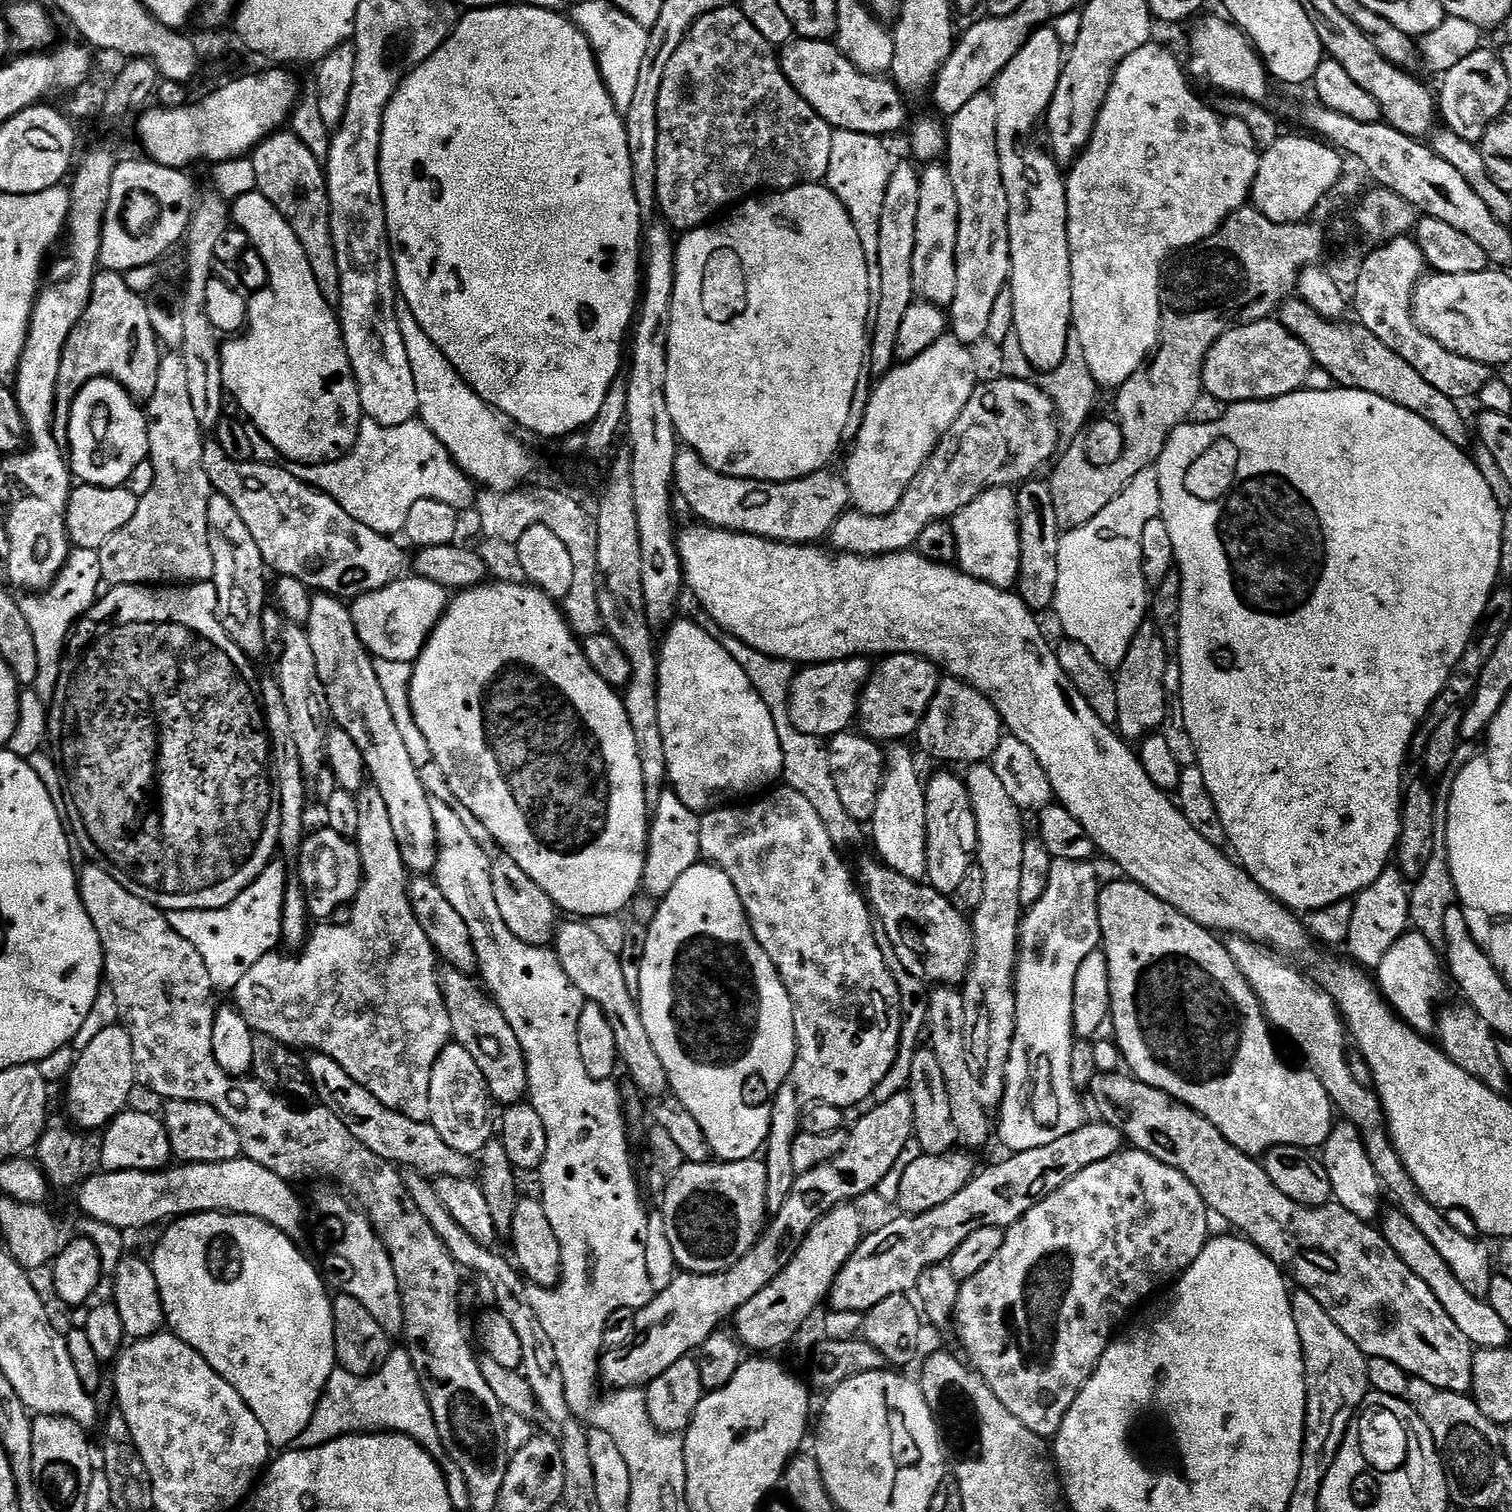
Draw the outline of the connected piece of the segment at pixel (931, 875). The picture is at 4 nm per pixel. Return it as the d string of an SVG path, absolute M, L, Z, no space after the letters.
M940 772L924 789L926 798L926 883L949 898L956 896L966 870L976 860L976 819L970 802L968 785L952 772Z

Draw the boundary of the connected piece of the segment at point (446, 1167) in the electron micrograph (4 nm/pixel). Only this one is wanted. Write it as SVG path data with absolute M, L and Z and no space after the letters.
M312 1054L307 1057L306 1071L309 1080L312 1081L312 1091L315 1099L323 1107L328 1108L338 1118L362 1146L374 1150L378 1158L389 1160L390 1163L399 1166L401 1169L413 1168L416 1172L429 1178L437 1176L450 1176L452 1178L469 1178L474 1172L473 1157L454 1150L454 1146L446 1146L442 1142L442 1134L434 1130L431 1122L414 1122L414 1118L406 1118L390 1106L382 1106L366 1086L358 1086L334 1058Z

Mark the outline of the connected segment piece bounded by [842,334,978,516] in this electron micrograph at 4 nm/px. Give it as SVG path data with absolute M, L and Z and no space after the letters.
M946 334L938 338L938 342L930 346L930 350L922 350L918 358L897 363L885 376L875 381L876 389L868 396L860 429L856 432L856 445L848 456L848 469L843 469L842 472L844 479L848 481L848 494L855 511L881 516L890 514L890 510L894 510L898 502L902 502L902 494L908 489L910 482L914 482L918 470L922 470L946 430L950 430L954 418L962 414L962 406L970 402L970 394L974 394L978 377L972 352L969 345Z

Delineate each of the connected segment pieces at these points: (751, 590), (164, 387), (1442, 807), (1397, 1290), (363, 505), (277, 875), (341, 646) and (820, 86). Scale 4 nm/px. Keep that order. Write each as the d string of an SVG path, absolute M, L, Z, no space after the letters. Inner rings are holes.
M696 527L700 528L688 528L684 533L681 531L678 536L680 560L684 563L684 583L687 591L689 593L692 591L696 595L697 602L708 611L707 615L712 621L730 633L731 636L738 638L743 644L762 654L790 660L796 666L825 664L831 660L848 660L852 656L883 658L894 656L898 652L912 652L916 656L926 657L932 664L942 666L943 671L949 677L964 680L970 686L974 686L974 690L978 690L996 707L1005 729L1022 742L1026 742L1026 746L1030 746L1030 750L1034 750L1034 758L1038 758L1042 770L1046 770L1046 774L1050 778L1053 797L1066 810L1070 810L1070 814L1074 814L1074 818L1078 818L1082 830L1086 830L1089 838L1096 843L1097 849L1101 853L1105 852L1124 871L1121 873L1127 879L1150 890L1150 894L1162 898L1162 902L1174 906L1183 916L1189 916L1191 920L1198 922L1203 928L1215 930L1220 934L1228 932L1227 934L1235 934L1249 940L1263 942L1288 958L1300 956L1308 947L1313 947L1314 941L1308 935L1308 930L1304 927L1301 917L1293 909L1279 904L1269 892L1264 892L1262 886L1258 886L1258 882L1254 882L1252 875L1245 868L1240 867L1231 855L1228 855L1229 857L1223 856L1220 853L1223 851L1217 845L1206 842L1206 838L1202 838L1202 834L1198 834L1198 830L1194 830L1194 826L1190 826L1190 822L1186 822L1186 814L1182 814L1175 799L1169 793L1161 792L1158 786L1154 786L1154 782L1150 782L1146 770L1142 770L1139 755L1133 749L1131 752L1128 749L1131 747L1109 725L1104 724L1102 718L1098 718L1098 714L1094 714L1094 710L1090 710L1090 706L1086 706L1086 698L1082 698L1082 694L1078 694L1078 690L1074 690L1070 678L1066 678L1056 657L1055 647L1042 638L1037 613L1029 609L1023 598L1015 591L990 586L984 580L975 580L952 564L930 562L926 558L922 558L920 553L915 550L891 552L885 556L855 556L849 552L829 550L827 547L825 547L826 549L820 548L824 546L816 544L780 544L776 540L767 540L761 536L727 532L724 528Z
M168 350L161 355L158 383L154 398L146 402L146 415L149 432L147 459L151 460L154 466L154 484L145 496L140 498L138 510L134 510L134 518L130 518L130 522L126 522L126 526L122 526L118 534L106 538L106 542L99 548L103 583L108 586L187 586L211 581L214 577L214 566L218 562L217 553L212 553L213 537L208 527L210 498L214 495L214 489L204 465L206 436L198 426L198 418L190 402L186 362L179 351Z
M1461 707L1452 708L1442 722L1432 732L1428 733L1428 745L1422 757L1422 763L1432 772L1444 772L1447 770L1440 786L1435 789L1435 814L1434 814L1434 850L1431 852L1430 861L1426 864L1419 879L1413 883L1409 893L1411 902L1411 914L1409 921L1413 929L1420 932L1430 946L1436 952L1443 953L1445 948L1445 924L1446 912L1455 907L1457 903L1457 888L1453 880L1453 874L1449 866L1449 846L1446 838L1446 830L1449 829L1449 806L1453 794L1453 782L1458 774L1467 769L1468 763L1473 763L1475 745L1470 742L1462 742L1460 738L1460 727L1464 717Z
M1097 1071L1090 1085L1090 1093L1096 1099L1096 1108L1100 1111L1099 1119L1105 1124L1114 1126L1125 1141L1128 1140L1137 1152L1145 1152L1158 1162L1166 1162L1174 1170L1178 1170L1202 1194L1204 1203L1209 1209L1223 1215L1237 1233L1243 1234L1253 1244L1265 1252L1275 1264L1281 1268L1299 1287L1305 1288L1318 1302L1322 1302L1322 1310L1334 1318L1334 1323L1371 1358L1386 1358L1402 1366L1409 1377L1430 1382L1430 1386L1438 1386L1451 1392L1471 1393L1472 1390L1472 1344L1454 1326L1450 1314L1442 1310L1442 1302L1434 1298L1430 1286L1390 1250L1386 1238L1379 1227L1369 1221L1350 1214L1342 1205L1329 1202L1320 1208L1307 1208L1295 1204L1274 1182L1270 1182L1264 1173L1264 1165L1259 1159L1247 1156L1238 1146L1226 1142L1224 1135L1216 1129L1202 1114L1198 1114L1181 1100L1170 1094L1137 1080L1131 1074L1120 1072Z
M361 419L360 433L348 455L326 465L289 463L287 470L303 484L311 484L316 491L334 498L350 518L358 518L362 526L370 526L370 530L383 536L403 533L414 502L437 500L463 510L471 509L478 495L477 485L452 461L446 446L419 419L389 428Z
M273 860L255 882L227 906L212 911L170 911L166 914L174 930L200 953L213 989L233 991L258 959L279 947L283 939L281 920L285 890L289 883L285 866Z
M313 595L306 631L310 650L314 650L318 678L322 678L326 690L331 719L335 727L346 730L346 734L354 738L354 746L362 750L367 775L376 779L373 780L374 787L381 791L386 801L404 864L414 874L435 873L438 834L432 813L433 799L424 789L420 768L408 749L411 748L409 740L402 738L394 714L390 714L386 693L378 683L378 674L374 674L374 657L362 646L358 630L354 630L351 607L338 596Z
M796 38L783 45L778 55L790 86L794 86L794 90L798 90L798 94L806 98L806 102L810 102L810 106L833 129L884 138L887 132L896 132L904 123L909 123L905 97L891 79L858 70L835 43Z

